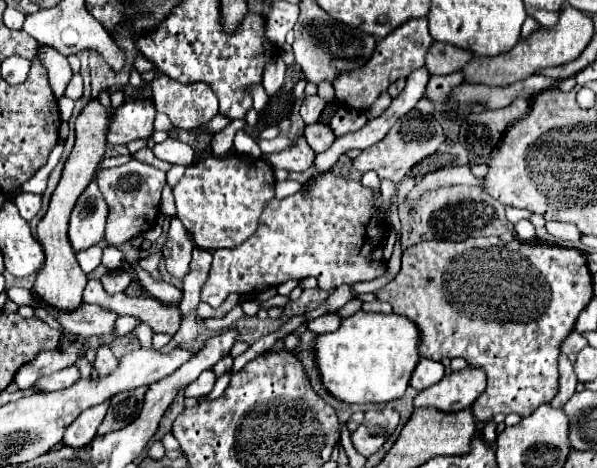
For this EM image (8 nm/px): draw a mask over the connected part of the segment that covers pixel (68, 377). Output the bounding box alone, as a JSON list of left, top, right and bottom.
[34,365,80,391]

